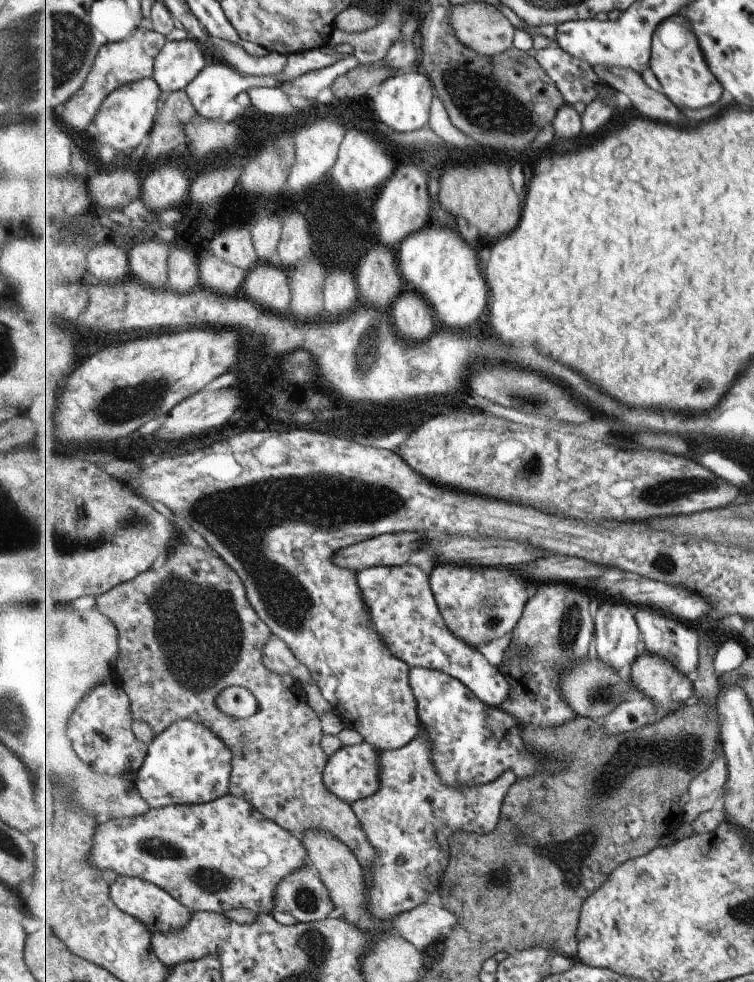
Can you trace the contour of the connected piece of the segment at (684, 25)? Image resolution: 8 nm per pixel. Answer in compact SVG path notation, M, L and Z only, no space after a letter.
M676 14L657 26L652 40L652 59L650 68L659 80L662 92L679 108L707 108L723 98L724 88L710 65L705 60L703 48L697 34L693 32L691 20Z

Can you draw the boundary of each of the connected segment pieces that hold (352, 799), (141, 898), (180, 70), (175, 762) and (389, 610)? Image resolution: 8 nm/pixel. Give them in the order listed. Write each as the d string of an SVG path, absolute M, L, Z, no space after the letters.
M365 740L357 745L341 746L329 757L329 762L323 772L323 782L325 782L327 790L352 805L359 800L375 796L381 788L379 754L381 754L381 750Z
M117 875L115 881L110 884L110 895L121 912L141 920L145 924L145 928L153 935L157 932L163 932L163 934L177 932L177 930L185 928L193 918L194 912L191 908L187 908L187 905L179 902L170 892L158 884L139 877Z
M197 40L167 41L155 60L154 79L165 94L185 91L207 66L207 55Z
M179 720L171 724L165 732L156 734L151 742L148 755L142 768L137 772L136 787L139 794L149 802L151 808L166 806L193 806L213 802L218 798L231 795L231 775L234 771L233 752L231 748L201 722Z
M417 563L367 568L359 573L359 586L361 586L361 598L370 610L371 619L377 632L388 644L391 652L395 653L395 656L406 661L411 667L427 667L428 669L450 673L451 676L462 680L487 704L503 706L503 702L507 702L511 698L511 684L509 684L507 676L501 672L499 666L489 664L487 658L477 648L467 646L463 640L459 640L445 626L439 602L435 598L433 588L431 588L430 574L425 574Z

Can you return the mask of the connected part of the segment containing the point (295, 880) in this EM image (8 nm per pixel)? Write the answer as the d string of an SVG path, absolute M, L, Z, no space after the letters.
M311 863L281 880L275 901L275 910L293 915L299 923L325 920L334 910L330 889Z

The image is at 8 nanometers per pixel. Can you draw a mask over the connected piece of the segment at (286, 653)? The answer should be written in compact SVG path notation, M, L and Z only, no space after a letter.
M273 636L266 644L266 648L263 650L263 662L273 672L291 674L302 685L312 679L309 669L295 656L291 646L277 636Z

